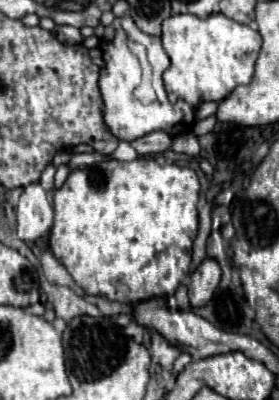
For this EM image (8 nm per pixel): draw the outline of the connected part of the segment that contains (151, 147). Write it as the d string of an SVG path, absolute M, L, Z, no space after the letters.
M150 132L132 142L138 154L160 154L172 146L172 138L166 132Z

